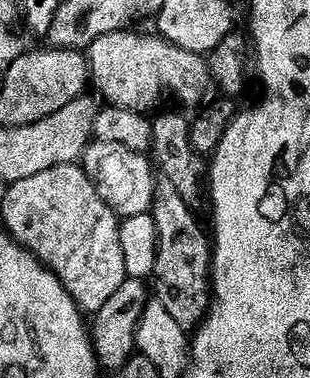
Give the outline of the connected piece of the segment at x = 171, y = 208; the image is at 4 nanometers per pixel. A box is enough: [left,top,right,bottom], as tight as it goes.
[151,177,213,331]

